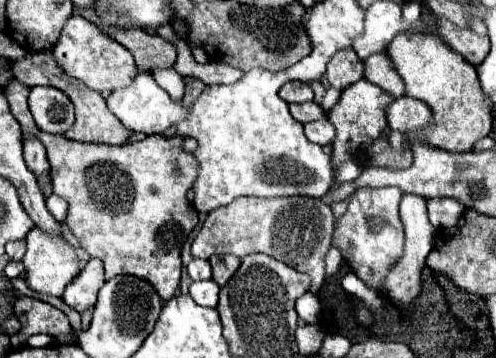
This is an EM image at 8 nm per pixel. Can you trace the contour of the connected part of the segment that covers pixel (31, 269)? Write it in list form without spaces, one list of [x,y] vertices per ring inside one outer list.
[[[32,228],[26,236],[28,250],[24,254],[26,284],[38,294],[62,296],[66,284],[80,274],[78,258],[64,258],[64,248],[40,228]]]

